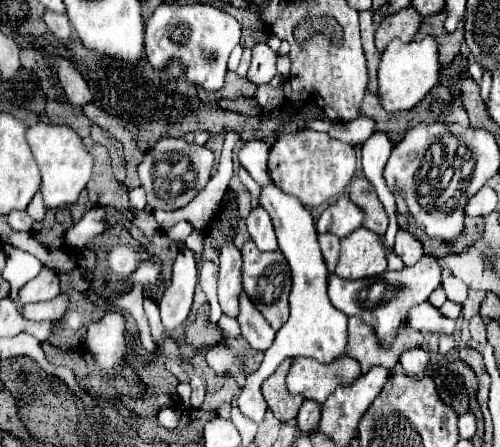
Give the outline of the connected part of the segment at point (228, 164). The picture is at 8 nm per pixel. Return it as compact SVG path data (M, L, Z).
M229 132L225 136L219 168L211 176L211 180L207 182L203 192L199 192L199 196L195 196L195 200L191 200L185 208L179 208L179 210L153 212L163 230L175 226L181 220L191 222L197 230L205 230L211 224L211 220L215 218L215 214L221 206L221 200L225 196L227 184L229 184L231 174L233 174L233 150L235 150L237 142L239 142L239 136L235 132Z

